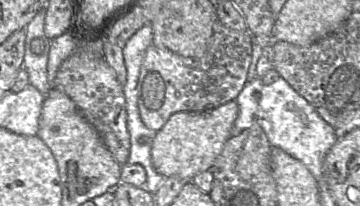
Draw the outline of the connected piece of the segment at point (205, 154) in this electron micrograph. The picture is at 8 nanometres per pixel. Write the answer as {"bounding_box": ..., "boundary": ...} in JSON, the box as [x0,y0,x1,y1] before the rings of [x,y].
{"bounding_box":[151,100,238,181],"boundary":[[[236,100],[204,112],[177,112],[172,114],[152,141],[151,161],[155,170],[166,177],[177,176],[192,181],[198,173],[211,170],[220,156],[238,116]]]}

